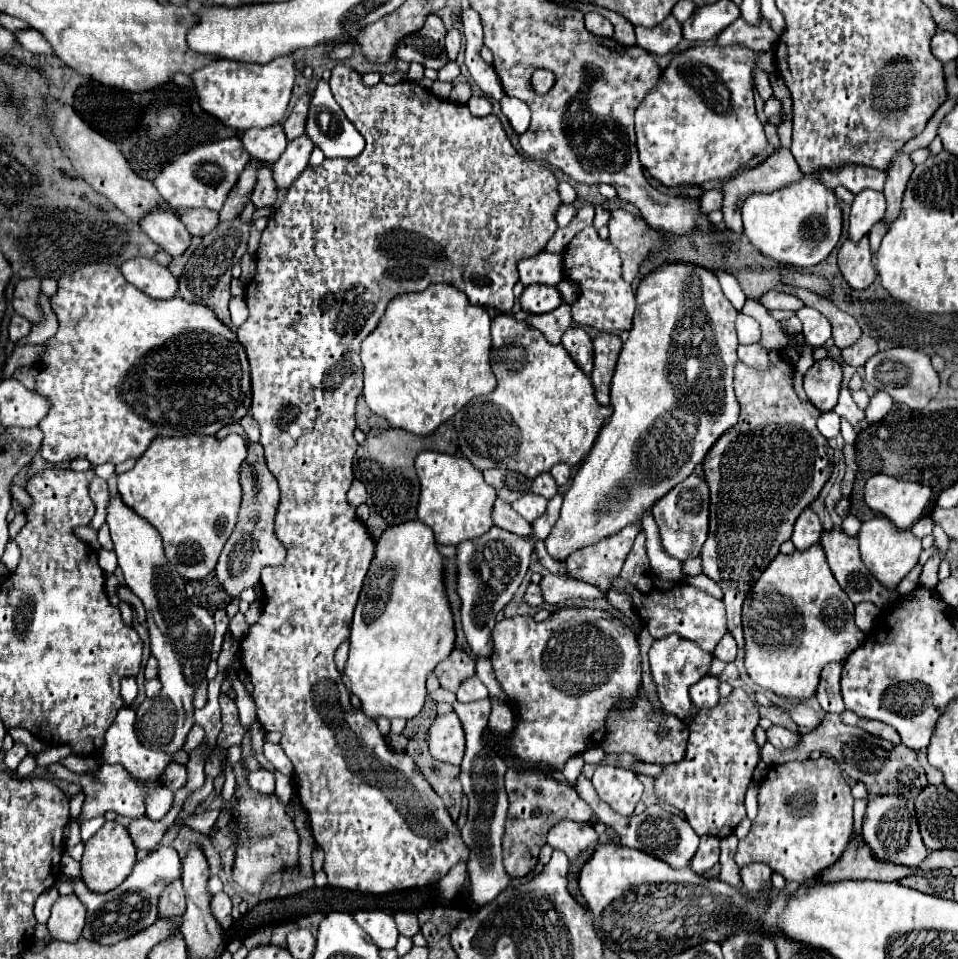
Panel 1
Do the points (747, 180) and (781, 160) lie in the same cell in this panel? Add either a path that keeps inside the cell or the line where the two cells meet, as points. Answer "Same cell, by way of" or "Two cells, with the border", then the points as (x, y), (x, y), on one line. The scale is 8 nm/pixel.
Same cell, by way of (783, 172)

